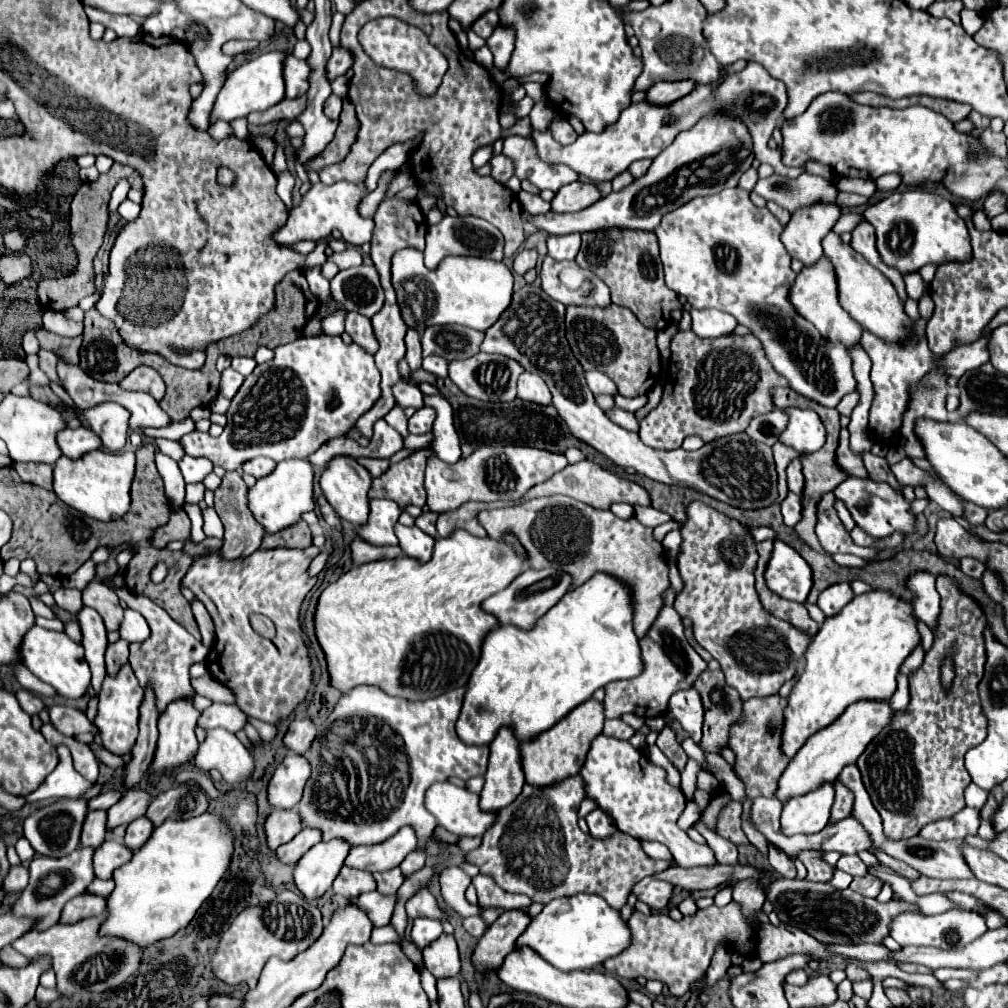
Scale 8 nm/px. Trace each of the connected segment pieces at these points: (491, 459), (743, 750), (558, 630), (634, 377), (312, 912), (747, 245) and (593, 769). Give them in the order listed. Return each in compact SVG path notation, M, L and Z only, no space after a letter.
M488 446L478 448L468 458L460 458L456 464L446 464L436 456L426 464L426 506L432 512L456 510L468 500L494 502L494 500L520 500L532 486L548 480L554 472L560 472L568 464L564 454L554 454L528 446Z
M778 694L766 696L766 698L752 698L744 702L744 718L730 728L730 748L736 752L736 772L742 778L746 786L746 794L750 798L764 796L774 798L778 780L784 772L784 768L790 764L790 758L786 758L780 752L780 732L784 726L784 708L788 706L788 698L782 698Z
M594 574L590 580L586 580L582 586L570 590L544 618L540 618L534 628L530 630L522 630L522 628L514 628L510 624L498 624L484 640L482 644L482 656L480 656L480 662L478 666L474 668L472 676L470 676L470 682L468 682L468 690L466 690L466 696L464 696L464 706L462 706L462 712L460 712L460 718L456 722L456 732L460 736L460 740L464 744L472 744L472 746L482 746L482 744L490 744L498 732L500 726L512 726L514 728L514 734L518 740L532 740L534 736L538 736L540 732L552 728L558 720L562 720L572 708L576 708L578 704L586 702L588 698L592 698L592 694L598 690L598 688L604 688L608 682L614 682L614 680L624 680L624 678L636 678L640 676L640 672L644 670L644 664L642 664L642 654L640 654L640 646L638 646L638 638L634 634L634 628L632 628L632 618L634 618L634 596L632 596L632 590L628 590L628 584L622 584L620 578L612 578L612 574Z
M610 304L608 308L568 306L566 338L584 370L596 368L604 372L616 384L622 396L646 394L654 384L654 376L660 372L656 330L642 326L628 308L622 308L618 304Z
M284 890L268 906L250 906L244 912L240 912L240 916L236 916L228 932L220 936L220 944L212 954L212 972L218 980L230 986L246 982L248 988L254 988L268 958L278 956L282 960L292 960L296 954L312 946L320 934L320 910L300 894Z
M736 186L712 196L694 198L664 216L662 224L654 232L660 244L660 258L668 288L672 288L678 296L684 296L692 308L716 308L732 314L742 326L748 326L764 344L766 356L774 368L788 378L790 388L828 408L834 408L846 394L856 390L852 358L844 346L824 340L808 320L796 316L796 310L788 302L788 290L796 274L790 268L792 258L780 242L782 224L776 216L772 216L772 212L768 212L768 208L754 206L750 202L750 192Z
M600 734L590 746L580 776L584 780L586 798L594 800L600 810L608 812L620 832L630 834L636 840L656 840L666 844L682 868L716 864L714 852L706 844L696 844L678 828L678 818L686 806L686 798L680 788L666 780L666 770L650 762L646 752L634 748L626 740Z

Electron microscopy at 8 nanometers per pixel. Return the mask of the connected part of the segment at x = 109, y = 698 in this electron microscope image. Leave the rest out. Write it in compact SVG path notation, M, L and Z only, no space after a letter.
M124 664L120 672L114 676L106 674L102 682L102 694L100 694L100 704L98 704L98 716L96 716L96 726L102 738L102 746L110 750L112 754L126 756L132 750L132 744L136 742L138 736L138 708L142 700L142 688L130 668L130 664Z

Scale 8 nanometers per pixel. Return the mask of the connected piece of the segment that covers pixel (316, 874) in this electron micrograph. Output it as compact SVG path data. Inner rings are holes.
M340 838L312 846L298 860L294 870L294 880L298 890L306 898L320 898L332 886L350 848L352 846Z

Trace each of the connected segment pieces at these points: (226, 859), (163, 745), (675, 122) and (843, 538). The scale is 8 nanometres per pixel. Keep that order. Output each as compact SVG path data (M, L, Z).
M204 812L192 820L166 820L128 864L114 872L116 888L108 896L108 920L100 934L150 946L184 928L212 894L234 854L234 830L222 816Z
M194 698L174 700L160 714L160 720L158 720L160 738L158 738L158 748L156 748L156 754L154 754L154 760L152 760L152 772L154 774L162 774L164 768L170 768L170 766L182 766L196 754L198 740L196 740L194 728L196 728L198 716L200 716L200 712L194 708Z
M748 62L742 72L730 72L726 74L718 84L708 84L708 86L696 86L692 94L674 100L672 104L650 104L648 100L642 100L638 104L630 104L620 120L616 124L610 124L604 128L604 132L594 134L594 132L584 132L578 136L578 140L570 146L558 144L552 134L538 132L532 128L532 140L536 142L538 156L548 162L548 164L568 164L572 170L578 174L584 174L592 182L602 182L602 180L612 180L620 172L628 170L628 166L634 160L640 158L656 158L674 138L678 132L690 130L700 118L712 114L712 112L726 112L728 116L736 116L742 120L752 136L754 144L754 158L770 164L774 168L774 174L782 174L788 178L796 178L804 172L804 168L786 168L780 162L780 152L770 152L766 142L772 136L772 130L778 126L778 118L782 116L782 110L786 108L788 96L786 96L786 86L780 80L774 80L760 64Z
M826 492L816 506L816 516L818 516L816 534L818 534L822 548L828 554L844 552L844 554L854 554L860 558L874 558L876 556L874 548L862 548L852 542L850 534L844 530L844 524L840 522L840 518L836 514L834 500L836 500L836 496L832 492Z

